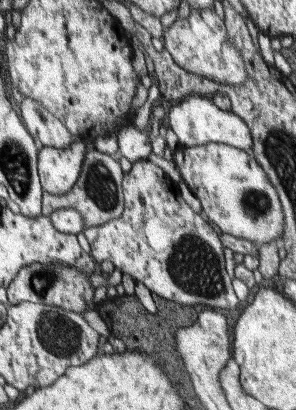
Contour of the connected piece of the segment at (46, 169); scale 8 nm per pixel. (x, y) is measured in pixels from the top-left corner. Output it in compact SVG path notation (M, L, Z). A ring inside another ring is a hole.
M74 137L74 141L64 149L48 145L38 149L36 173L42 191L56 195L68 193L74 187L74 181L78 181L78 173L82 173L82 163L86 159L84 151L86 145L82 143L82 137Z

